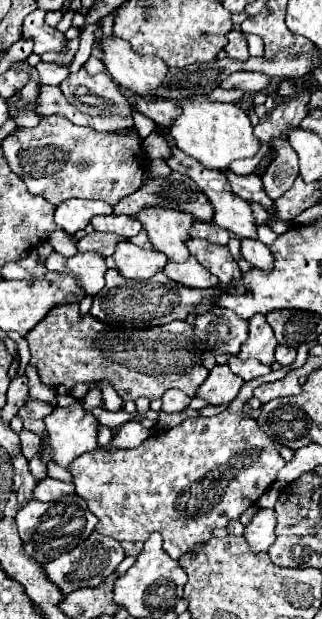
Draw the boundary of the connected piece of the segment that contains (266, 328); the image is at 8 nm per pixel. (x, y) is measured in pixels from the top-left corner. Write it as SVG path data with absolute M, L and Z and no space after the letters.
M256 314L248 320L248 330L250 336L244 342L244 346L238 352L238 358L248 360L248 358L256 358L260 364L272 366L274 360L274 348L278 346L274 330L270 328L270 324L266 322L264 314Z

